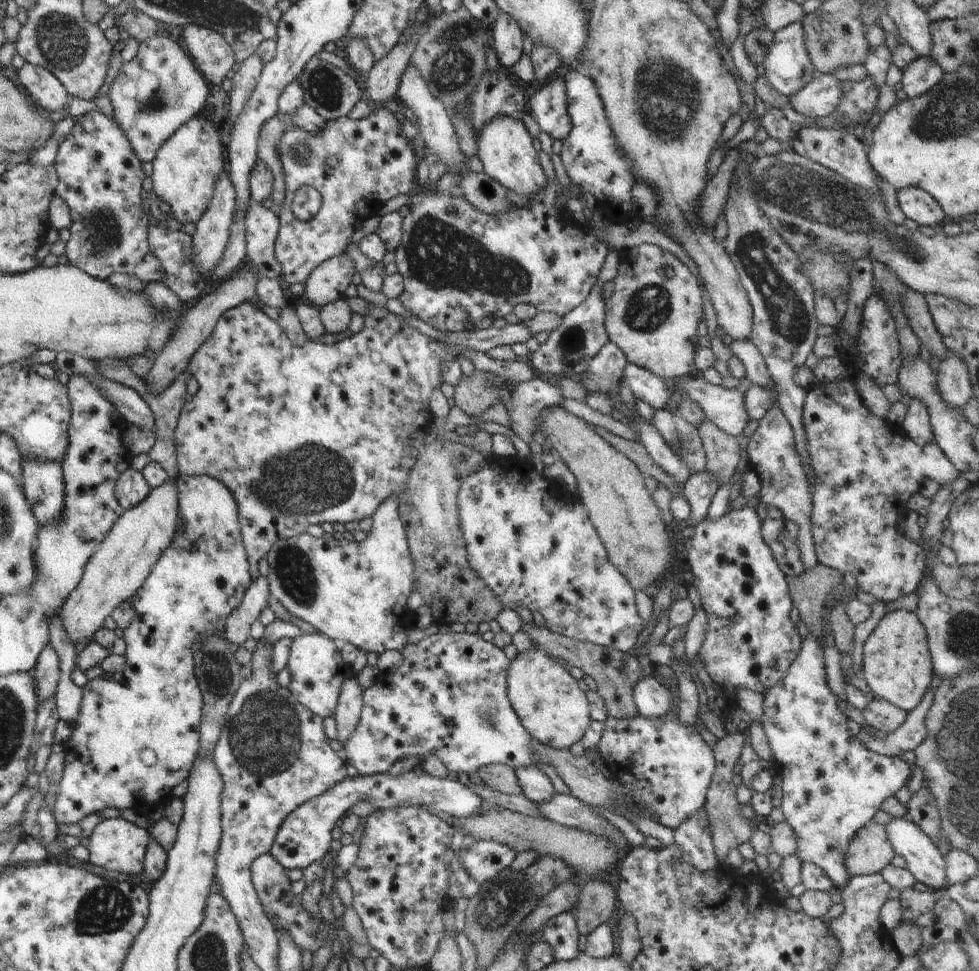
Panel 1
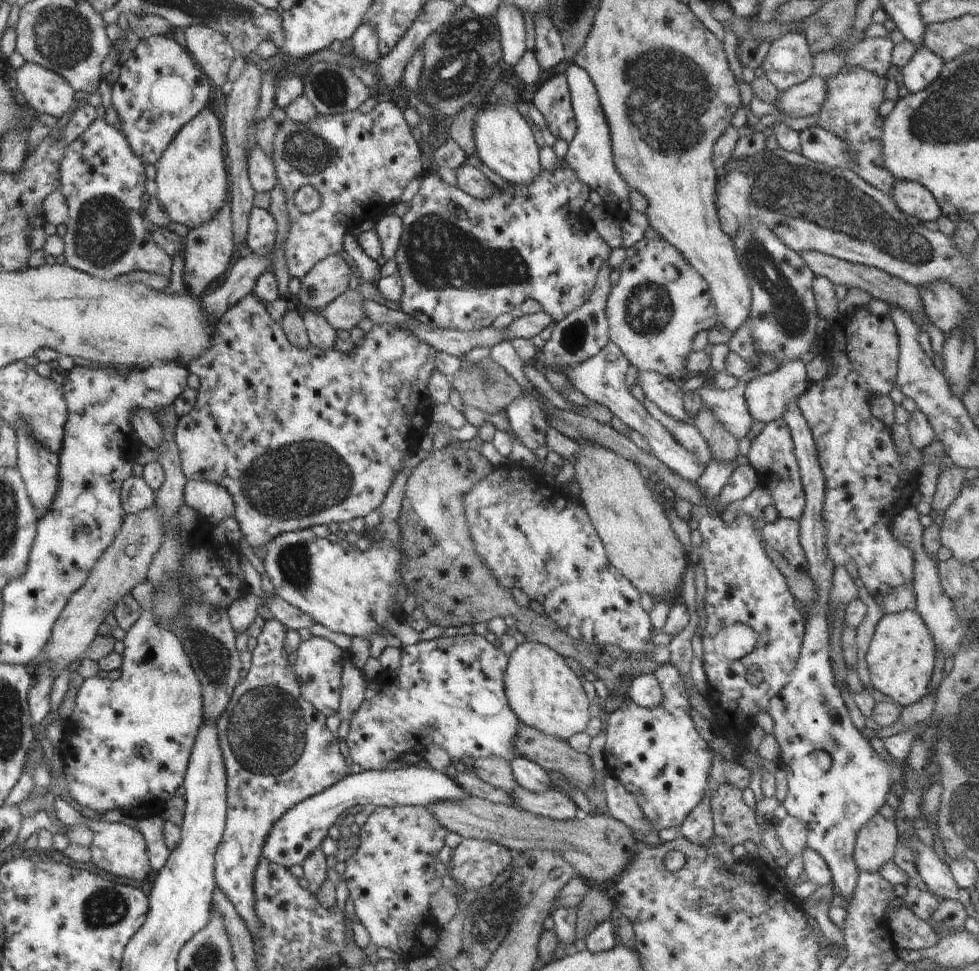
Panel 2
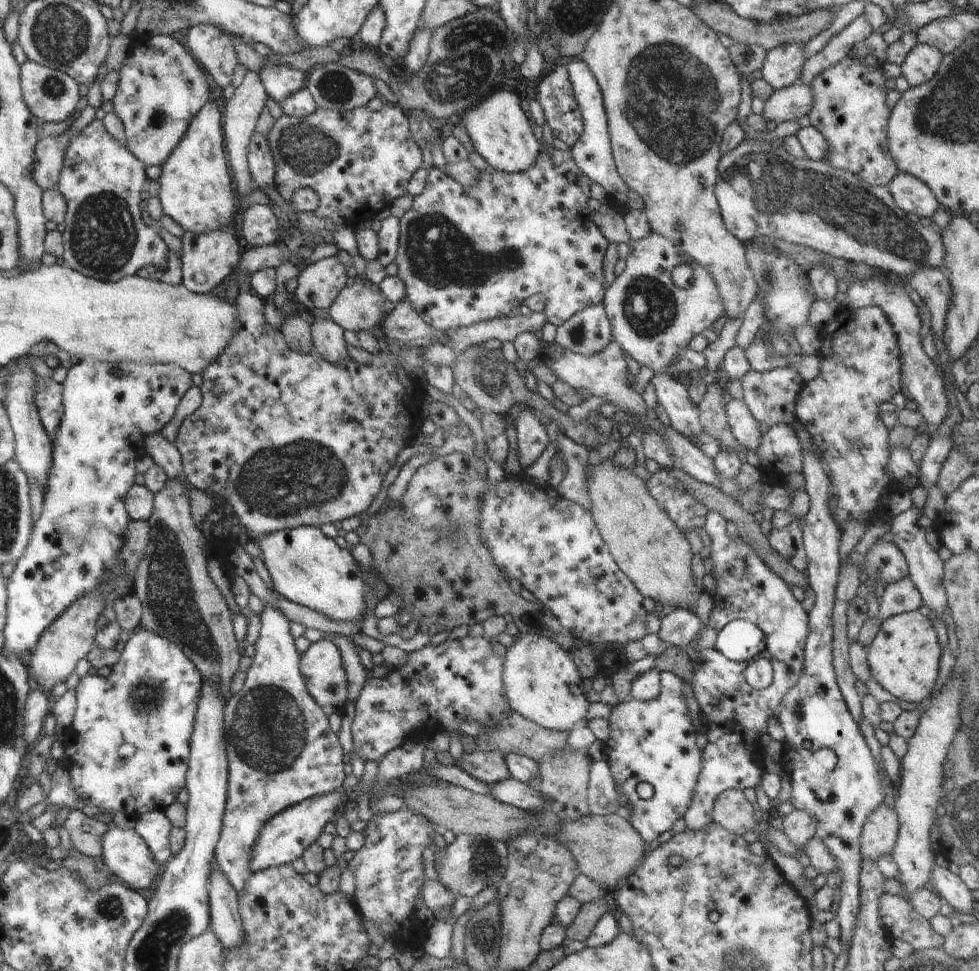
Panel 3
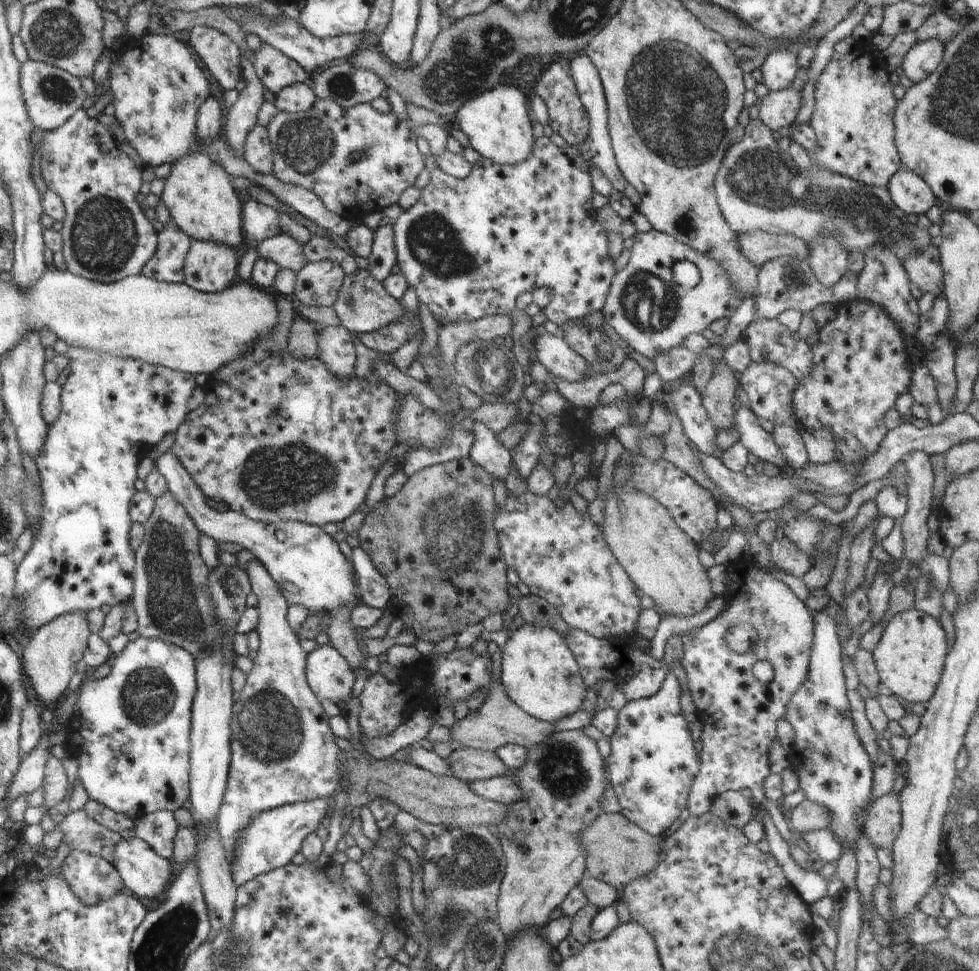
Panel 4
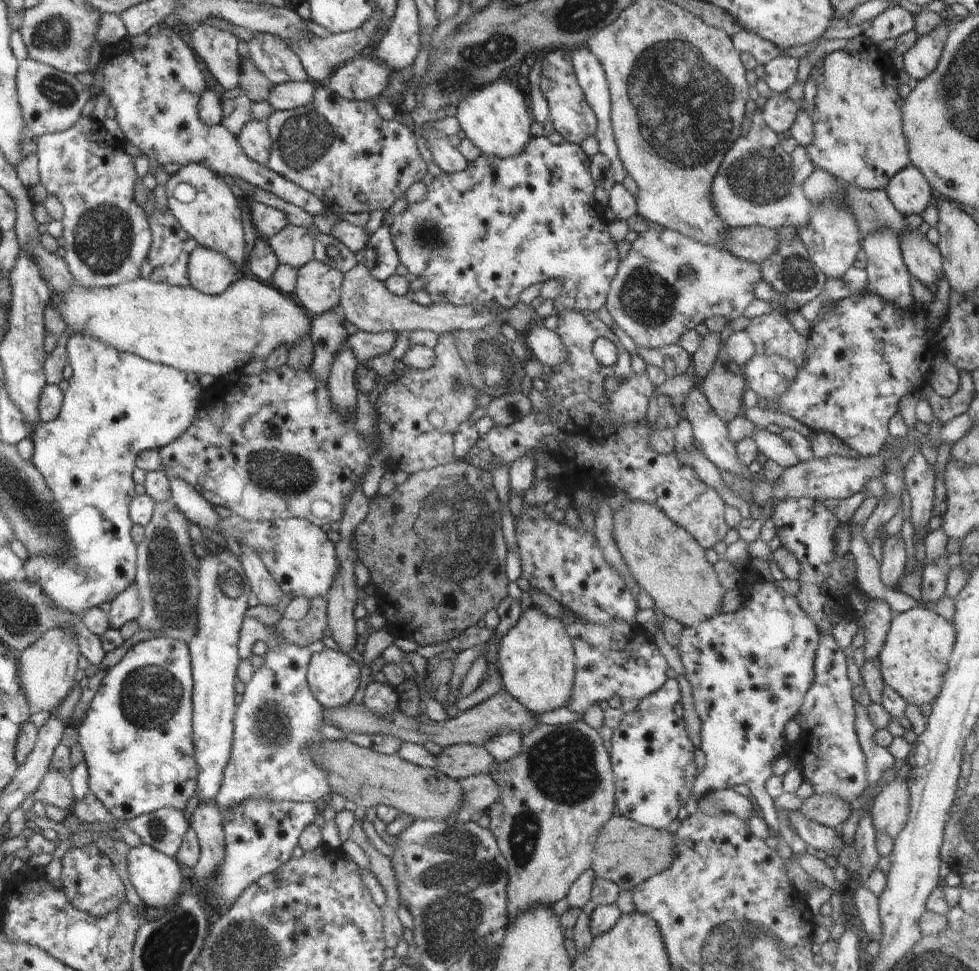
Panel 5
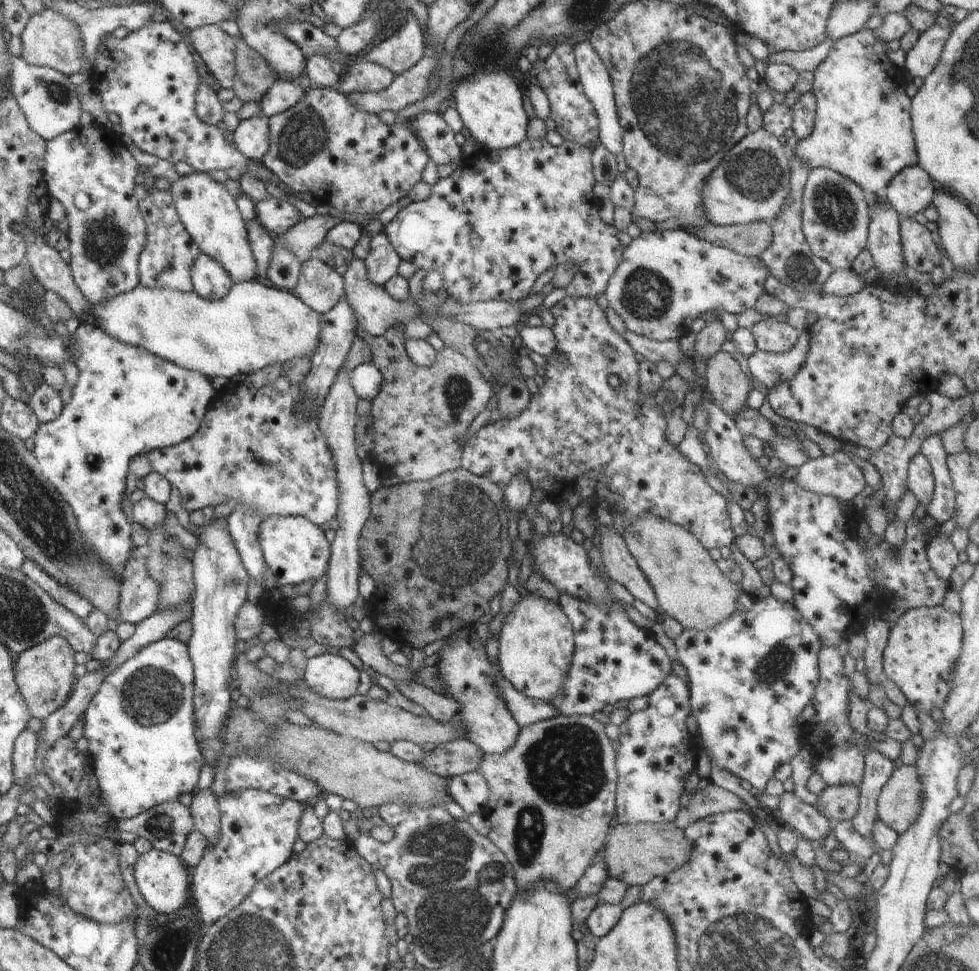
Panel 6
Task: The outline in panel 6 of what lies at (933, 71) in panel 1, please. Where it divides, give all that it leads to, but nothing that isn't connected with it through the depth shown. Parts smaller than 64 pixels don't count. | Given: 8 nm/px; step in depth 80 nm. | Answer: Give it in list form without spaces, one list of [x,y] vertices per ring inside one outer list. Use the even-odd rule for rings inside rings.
[[[936,16],[933,26],[919,34],[917,44],[906,51],[906,66],[910,75],[926,79],[939,64],[943,49],[954,28],[954,21],[949,16]]]

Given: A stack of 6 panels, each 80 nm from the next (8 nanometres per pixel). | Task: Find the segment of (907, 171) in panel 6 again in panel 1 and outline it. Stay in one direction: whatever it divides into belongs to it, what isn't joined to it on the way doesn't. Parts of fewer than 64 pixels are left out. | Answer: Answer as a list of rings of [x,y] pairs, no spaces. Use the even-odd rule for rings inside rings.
[[[920,188],[897,190],[897,202],[906,218],[917,222],[923,231],[930,231],[935,226],[943,226],[948,218],[928,192]]]

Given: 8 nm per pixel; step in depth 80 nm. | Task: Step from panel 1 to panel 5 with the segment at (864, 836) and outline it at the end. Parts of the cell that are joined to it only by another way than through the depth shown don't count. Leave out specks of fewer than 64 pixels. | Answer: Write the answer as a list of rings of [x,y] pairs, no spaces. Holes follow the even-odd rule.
[[[894,778],[890,784],[886,784],[870,808],[875,834],[880,832],[888,834],[892,840],[896,839],[908,822],[908,804],[908,781]]]

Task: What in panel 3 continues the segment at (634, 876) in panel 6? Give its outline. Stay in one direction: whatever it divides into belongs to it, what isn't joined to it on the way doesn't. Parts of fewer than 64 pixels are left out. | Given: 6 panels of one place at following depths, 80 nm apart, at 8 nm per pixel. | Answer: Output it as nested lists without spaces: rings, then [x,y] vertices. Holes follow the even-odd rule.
[[[616,813],[606,816],[588,815],[579,820],[564,822],[554,834],[572,852],[580,875],[588,876],[592,882],[604,888],[612,888],[618,880],[630,876],[646,856],[646,842],[626,819]]]

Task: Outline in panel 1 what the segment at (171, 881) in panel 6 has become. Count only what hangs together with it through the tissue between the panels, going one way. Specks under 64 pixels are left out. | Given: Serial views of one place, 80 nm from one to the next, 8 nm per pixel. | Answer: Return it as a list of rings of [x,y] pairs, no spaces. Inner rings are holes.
[[[112,818],[100,821],[89,838],[89,862],[93,865],[130,876],[136,876],[144,871],[145,853],[151,840],[147,830],[124,818]]]

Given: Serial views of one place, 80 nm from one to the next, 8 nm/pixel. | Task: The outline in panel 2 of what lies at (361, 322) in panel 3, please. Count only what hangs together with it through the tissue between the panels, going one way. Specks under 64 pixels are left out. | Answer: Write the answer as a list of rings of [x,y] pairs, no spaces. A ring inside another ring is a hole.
[[[348,290],[338,296],[331,304],[319,311],[319,314],[334,328],[334,330],[348,330],[356,327],[364,314],[364,300],[360,292]]]

